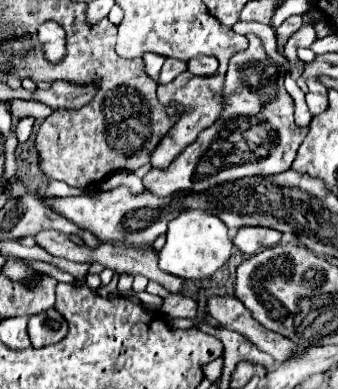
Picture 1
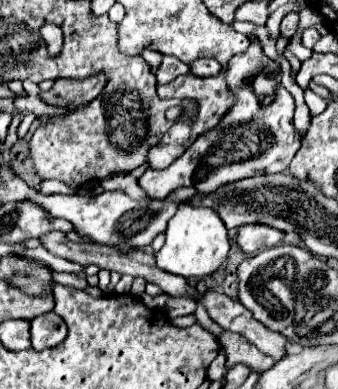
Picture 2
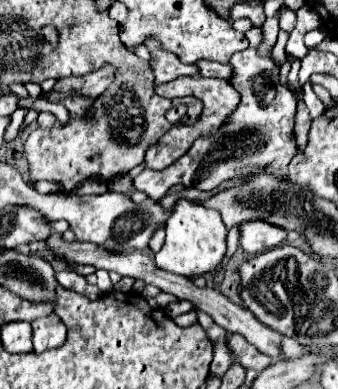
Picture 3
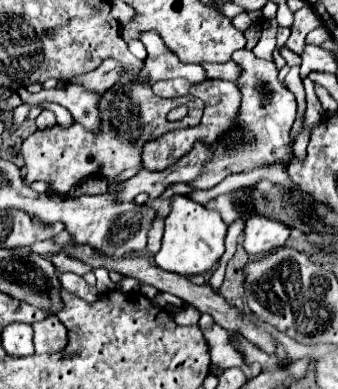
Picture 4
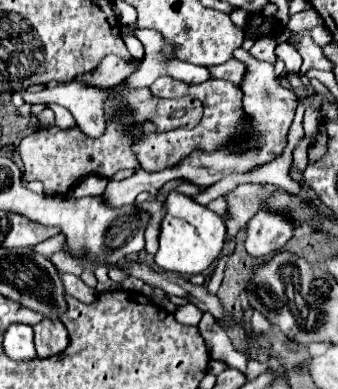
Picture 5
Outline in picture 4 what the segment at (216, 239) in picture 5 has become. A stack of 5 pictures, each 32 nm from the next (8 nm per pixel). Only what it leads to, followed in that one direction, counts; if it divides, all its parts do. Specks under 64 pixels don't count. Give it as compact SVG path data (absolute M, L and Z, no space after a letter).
M174 196L172 212L166 216L162 248L156 254L156 266L174 274L182 274L182 276L210 272L224 254L226 230L228 228L216 210L208 210L186 196Z

